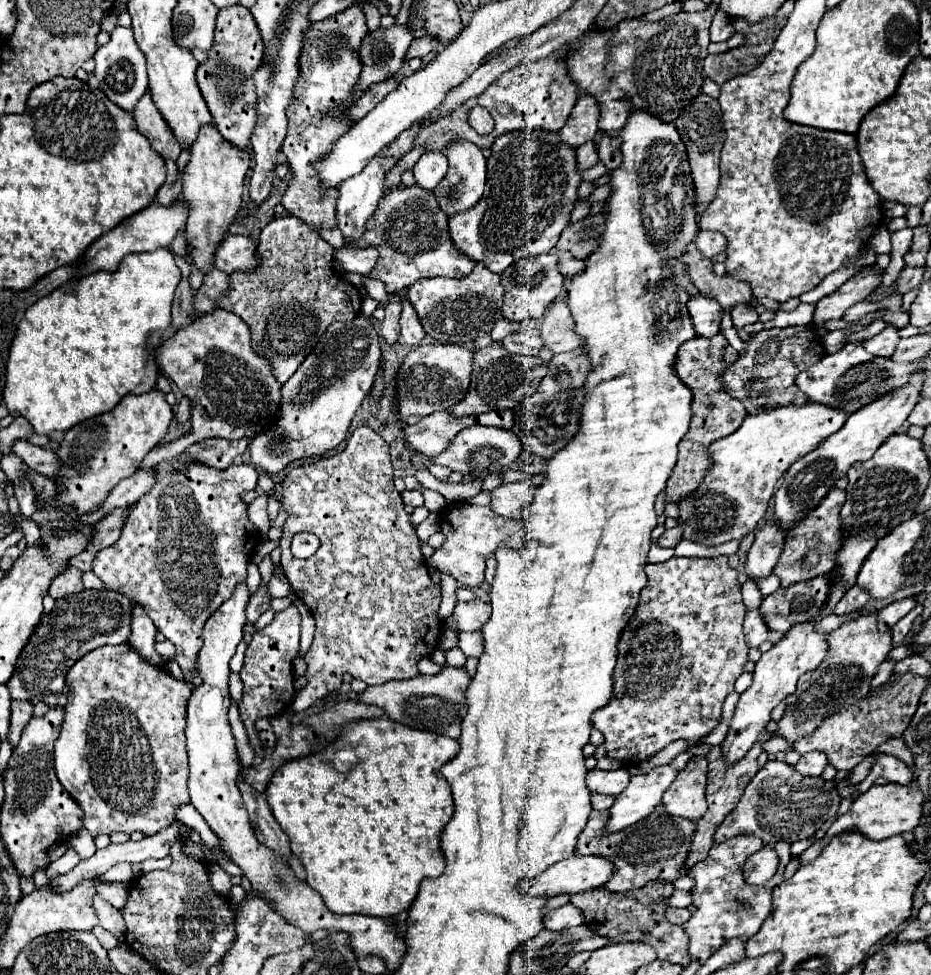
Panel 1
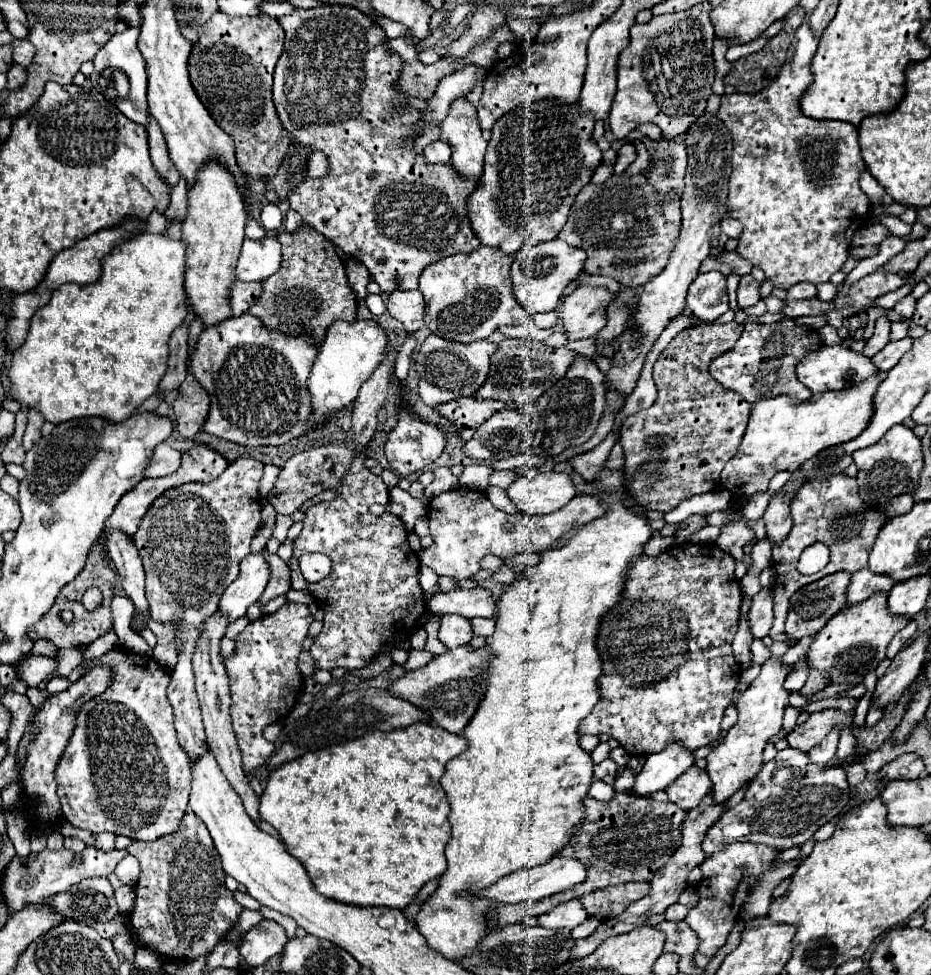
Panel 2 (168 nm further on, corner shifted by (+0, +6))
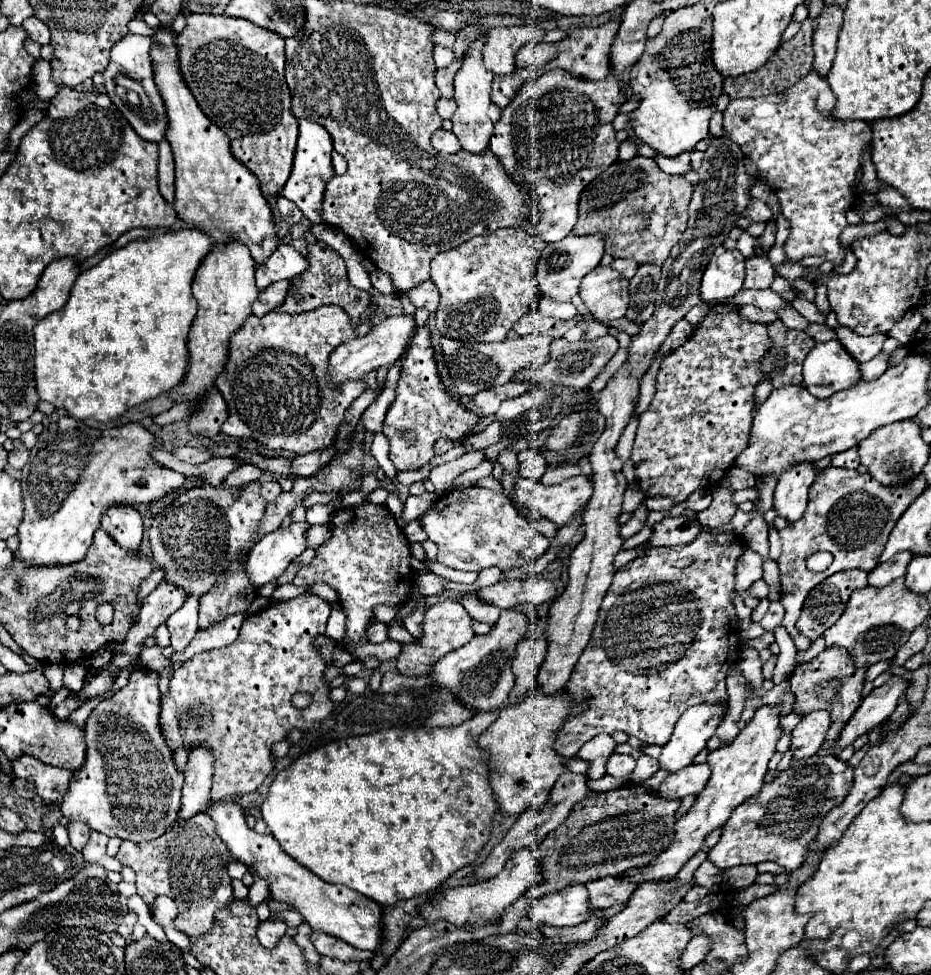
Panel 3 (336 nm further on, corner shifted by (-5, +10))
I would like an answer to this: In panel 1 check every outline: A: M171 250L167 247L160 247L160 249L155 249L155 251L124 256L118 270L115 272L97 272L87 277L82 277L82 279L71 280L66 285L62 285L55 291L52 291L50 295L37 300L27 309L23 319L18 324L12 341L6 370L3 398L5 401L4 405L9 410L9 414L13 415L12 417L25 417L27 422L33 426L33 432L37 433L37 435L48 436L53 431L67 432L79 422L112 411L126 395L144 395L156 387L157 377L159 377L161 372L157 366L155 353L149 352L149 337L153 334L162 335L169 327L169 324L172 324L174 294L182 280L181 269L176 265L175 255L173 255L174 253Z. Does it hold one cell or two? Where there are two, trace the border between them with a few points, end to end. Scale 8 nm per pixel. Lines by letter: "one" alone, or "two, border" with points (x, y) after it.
A: one

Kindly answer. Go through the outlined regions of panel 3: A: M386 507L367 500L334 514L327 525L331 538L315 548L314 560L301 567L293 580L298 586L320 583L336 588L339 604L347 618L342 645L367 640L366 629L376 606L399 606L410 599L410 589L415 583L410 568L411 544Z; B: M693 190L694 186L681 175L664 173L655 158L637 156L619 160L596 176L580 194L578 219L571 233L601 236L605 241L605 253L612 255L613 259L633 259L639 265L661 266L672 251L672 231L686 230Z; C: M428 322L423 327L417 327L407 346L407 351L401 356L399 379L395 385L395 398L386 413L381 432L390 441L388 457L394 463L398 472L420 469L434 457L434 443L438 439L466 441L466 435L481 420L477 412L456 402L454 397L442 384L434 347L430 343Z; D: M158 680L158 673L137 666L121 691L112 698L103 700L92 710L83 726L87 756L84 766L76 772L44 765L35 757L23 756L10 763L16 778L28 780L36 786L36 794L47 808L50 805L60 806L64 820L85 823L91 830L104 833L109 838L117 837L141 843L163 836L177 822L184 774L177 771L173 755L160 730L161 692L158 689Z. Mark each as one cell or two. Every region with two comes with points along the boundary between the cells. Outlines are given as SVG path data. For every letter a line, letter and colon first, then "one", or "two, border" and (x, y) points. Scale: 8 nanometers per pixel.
A: one
B: one
C: one
D: two, border (73, 772), (67, 789), (60, 805)

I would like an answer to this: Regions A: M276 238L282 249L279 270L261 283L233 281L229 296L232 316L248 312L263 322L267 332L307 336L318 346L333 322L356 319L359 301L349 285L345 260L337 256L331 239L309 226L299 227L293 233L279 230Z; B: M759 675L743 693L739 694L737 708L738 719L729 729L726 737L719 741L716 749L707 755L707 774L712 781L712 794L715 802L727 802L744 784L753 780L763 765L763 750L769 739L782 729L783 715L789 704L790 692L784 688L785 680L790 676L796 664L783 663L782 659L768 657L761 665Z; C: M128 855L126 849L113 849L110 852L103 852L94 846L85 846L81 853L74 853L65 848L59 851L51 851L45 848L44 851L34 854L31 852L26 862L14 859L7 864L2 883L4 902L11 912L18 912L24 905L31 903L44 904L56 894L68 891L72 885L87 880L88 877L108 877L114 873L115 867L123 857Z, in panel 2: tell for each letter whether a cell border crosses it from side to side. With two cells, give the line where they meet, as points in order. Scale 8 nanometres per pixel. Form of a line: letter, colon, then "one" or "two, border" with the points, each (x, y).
A: two, border (261, 283), (260, 294), (248, 311)
B: one
C: one

